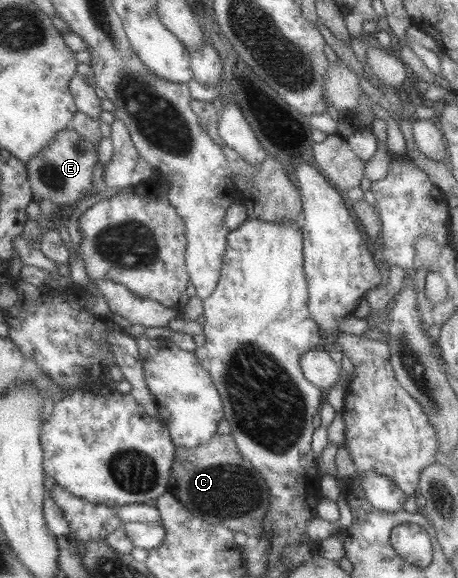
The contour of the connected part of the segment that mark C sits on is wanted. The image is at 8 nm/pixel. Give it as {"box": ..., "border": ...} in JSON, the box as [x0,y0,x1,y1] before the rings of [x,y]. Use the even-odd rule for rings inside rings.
{"box":[169,433,271,538],"border":[[[216,433],[207,445],[177,447],[169,491],[195,515],[222,523],[234,532],[258,538],[264,532],[262,524],[270,508],[271,489],[253,462],[244,458],[231,433]]]}

